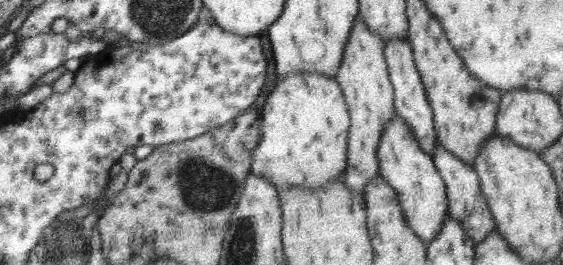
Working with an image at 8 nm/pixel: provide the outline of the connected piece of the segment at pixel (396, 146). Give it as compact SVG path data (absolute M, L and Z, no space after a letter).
M395 115L389 120L389 124L385 124L385 131L381 132L381 141L377 148L377 159L378 173L397 192L405 220L413 229L413 233L417 234L425 245L429 245L441 230L441 224L448 215L445 182L434 167L432 157L421 150L419 140L413 136L409 124L401 116Z

